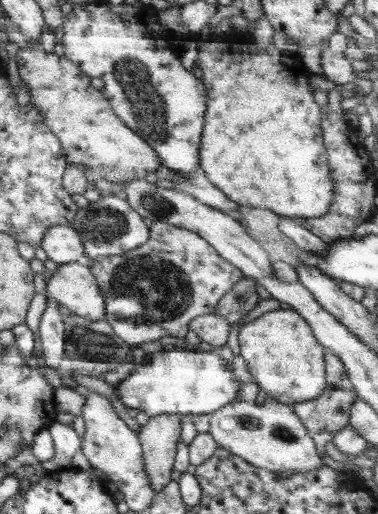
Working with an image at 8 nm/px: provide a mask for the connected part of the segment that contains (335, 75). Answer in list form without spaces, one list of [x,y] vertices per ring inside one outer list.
[[[336,31],[329,37],[328,48],[321,54],[322,76],[341,86],[354,80],[352,59],[344,55],[346,47],[346,35]]]

